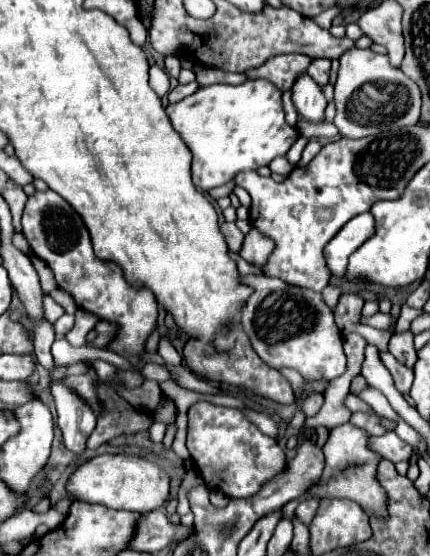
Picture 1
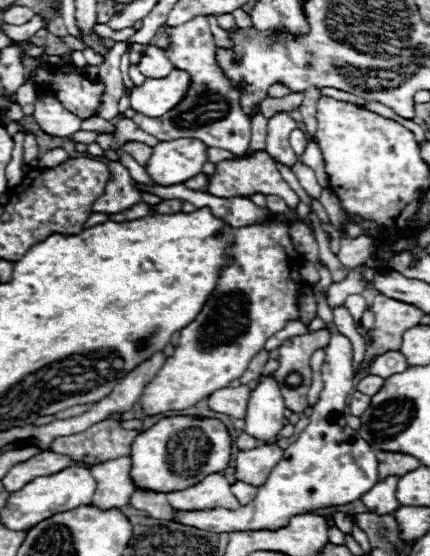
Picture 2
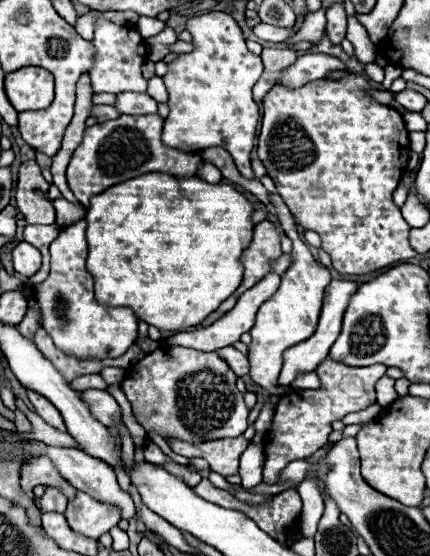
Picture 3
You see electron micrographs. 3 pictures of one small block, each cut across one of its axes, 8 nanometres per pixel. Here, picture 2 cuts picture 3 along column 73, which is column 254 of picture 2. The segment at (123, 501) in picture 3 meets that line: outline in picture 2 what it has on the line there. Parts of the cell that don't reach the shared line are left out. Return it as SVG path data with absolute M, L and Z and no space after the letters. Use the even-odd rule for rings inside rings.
M276 444L258 446L254 450L238 452L236 456L236 476L252 486L262 486L270 476L270 470L282 460L282 448Z

